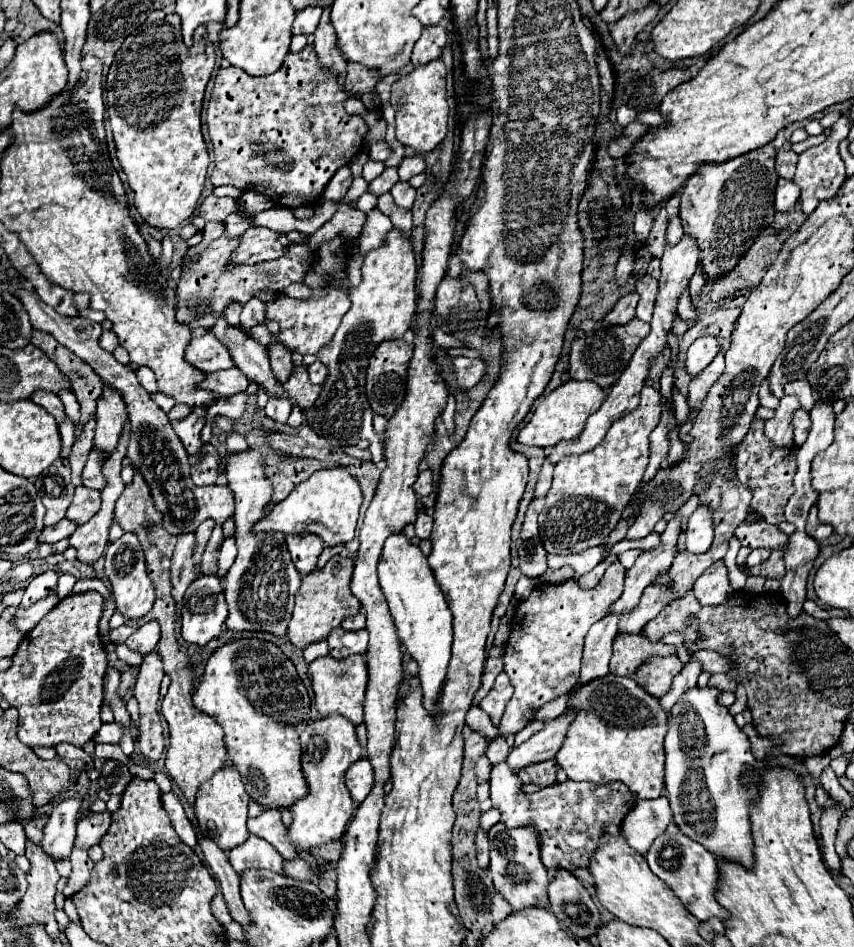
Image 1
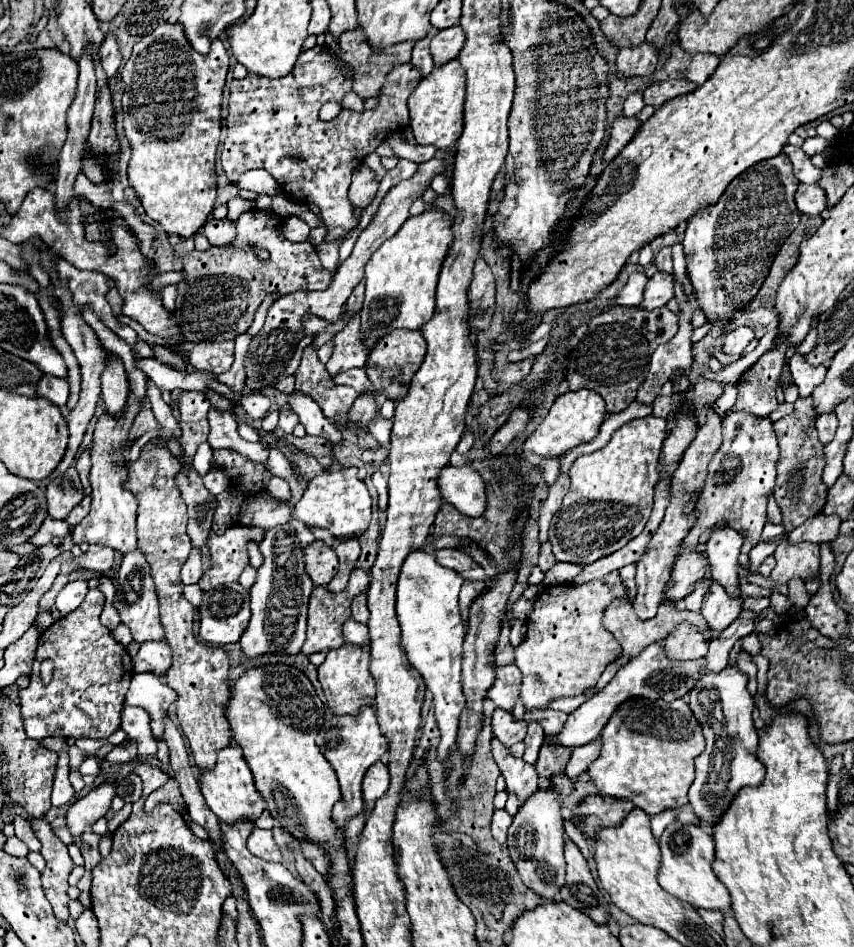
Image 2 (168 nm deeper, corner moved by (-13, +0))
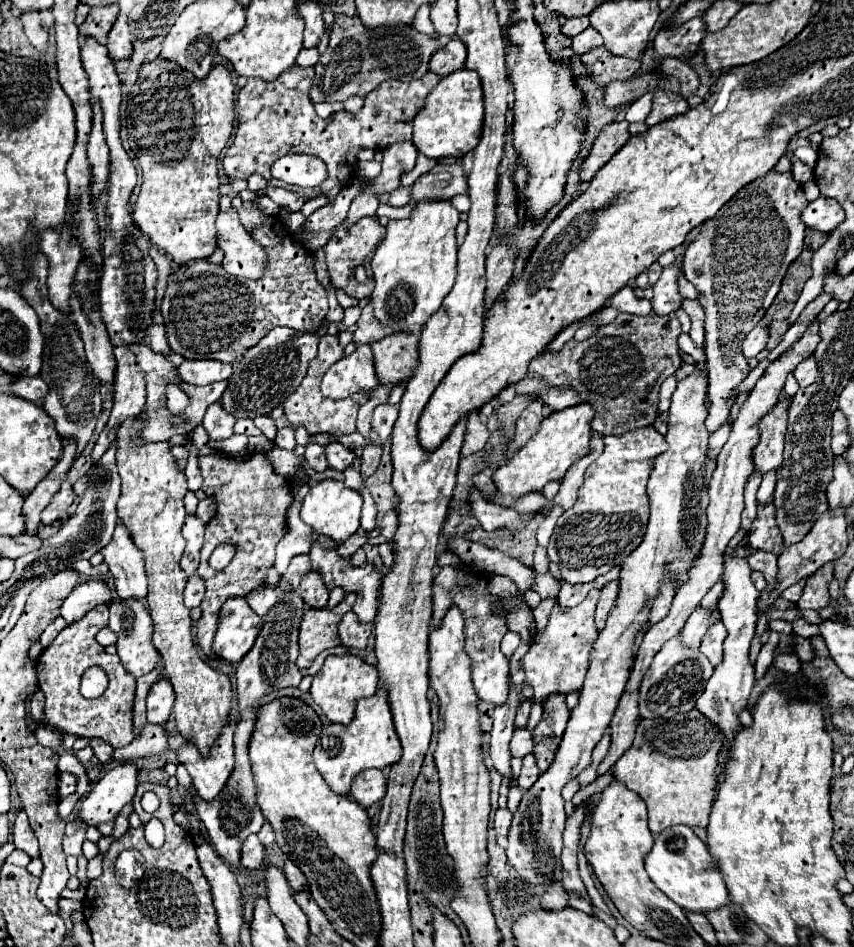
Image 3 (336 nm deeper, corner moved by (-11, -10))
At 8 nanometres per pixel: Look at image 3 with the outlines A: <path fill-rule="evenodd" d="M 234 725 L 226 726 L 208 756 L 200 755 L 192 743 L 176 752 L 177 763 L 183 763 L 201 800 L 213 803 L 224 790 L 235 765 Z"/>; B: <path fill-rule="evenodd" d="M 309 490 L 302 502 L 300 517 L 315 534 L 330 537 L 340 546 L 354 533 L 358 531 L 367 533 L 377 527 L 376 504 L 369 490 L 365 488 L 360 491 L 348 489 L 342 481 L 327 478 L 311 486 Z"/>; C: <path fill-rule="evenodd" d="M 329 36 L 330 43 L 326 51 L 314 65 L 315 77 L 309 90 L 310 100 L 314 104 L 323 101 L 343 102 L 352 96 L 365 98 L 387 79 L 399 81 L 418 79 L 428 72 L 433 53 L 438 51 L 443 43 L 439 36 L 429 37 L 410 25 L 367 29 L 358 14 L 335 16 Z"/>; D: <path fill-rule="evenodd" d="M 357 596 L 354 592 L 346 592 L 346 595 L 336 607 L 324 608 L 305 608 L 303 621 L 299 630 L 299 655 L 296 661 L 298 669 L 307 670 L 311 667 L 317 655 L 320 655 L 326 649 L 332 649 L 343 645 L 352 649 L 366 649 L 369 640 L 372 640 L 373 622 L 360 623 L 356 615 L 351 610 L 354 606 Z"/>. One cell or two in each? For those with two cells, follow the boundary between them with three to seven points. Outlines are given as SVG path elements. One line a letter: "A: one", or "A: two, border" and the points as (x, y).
A: one
B: two, border (360, 491), (362, 497), (358, 522), (360, 530)
C: one
D: two, border (350, 610), (337, 624), (337, 635), (341, 643)

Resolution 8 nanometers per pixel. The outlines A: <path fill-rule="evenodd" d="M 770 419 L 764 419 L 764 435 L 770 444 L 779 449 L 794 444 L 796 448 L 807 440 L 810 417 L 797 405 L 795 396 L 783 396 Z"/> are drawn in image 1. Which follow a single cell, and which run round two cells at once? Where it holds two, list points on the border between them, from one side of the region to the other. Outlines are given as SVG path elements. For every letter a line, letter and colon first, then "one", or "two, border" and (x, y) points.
A: two, border (798, 406), (791, 415), (793, 442)

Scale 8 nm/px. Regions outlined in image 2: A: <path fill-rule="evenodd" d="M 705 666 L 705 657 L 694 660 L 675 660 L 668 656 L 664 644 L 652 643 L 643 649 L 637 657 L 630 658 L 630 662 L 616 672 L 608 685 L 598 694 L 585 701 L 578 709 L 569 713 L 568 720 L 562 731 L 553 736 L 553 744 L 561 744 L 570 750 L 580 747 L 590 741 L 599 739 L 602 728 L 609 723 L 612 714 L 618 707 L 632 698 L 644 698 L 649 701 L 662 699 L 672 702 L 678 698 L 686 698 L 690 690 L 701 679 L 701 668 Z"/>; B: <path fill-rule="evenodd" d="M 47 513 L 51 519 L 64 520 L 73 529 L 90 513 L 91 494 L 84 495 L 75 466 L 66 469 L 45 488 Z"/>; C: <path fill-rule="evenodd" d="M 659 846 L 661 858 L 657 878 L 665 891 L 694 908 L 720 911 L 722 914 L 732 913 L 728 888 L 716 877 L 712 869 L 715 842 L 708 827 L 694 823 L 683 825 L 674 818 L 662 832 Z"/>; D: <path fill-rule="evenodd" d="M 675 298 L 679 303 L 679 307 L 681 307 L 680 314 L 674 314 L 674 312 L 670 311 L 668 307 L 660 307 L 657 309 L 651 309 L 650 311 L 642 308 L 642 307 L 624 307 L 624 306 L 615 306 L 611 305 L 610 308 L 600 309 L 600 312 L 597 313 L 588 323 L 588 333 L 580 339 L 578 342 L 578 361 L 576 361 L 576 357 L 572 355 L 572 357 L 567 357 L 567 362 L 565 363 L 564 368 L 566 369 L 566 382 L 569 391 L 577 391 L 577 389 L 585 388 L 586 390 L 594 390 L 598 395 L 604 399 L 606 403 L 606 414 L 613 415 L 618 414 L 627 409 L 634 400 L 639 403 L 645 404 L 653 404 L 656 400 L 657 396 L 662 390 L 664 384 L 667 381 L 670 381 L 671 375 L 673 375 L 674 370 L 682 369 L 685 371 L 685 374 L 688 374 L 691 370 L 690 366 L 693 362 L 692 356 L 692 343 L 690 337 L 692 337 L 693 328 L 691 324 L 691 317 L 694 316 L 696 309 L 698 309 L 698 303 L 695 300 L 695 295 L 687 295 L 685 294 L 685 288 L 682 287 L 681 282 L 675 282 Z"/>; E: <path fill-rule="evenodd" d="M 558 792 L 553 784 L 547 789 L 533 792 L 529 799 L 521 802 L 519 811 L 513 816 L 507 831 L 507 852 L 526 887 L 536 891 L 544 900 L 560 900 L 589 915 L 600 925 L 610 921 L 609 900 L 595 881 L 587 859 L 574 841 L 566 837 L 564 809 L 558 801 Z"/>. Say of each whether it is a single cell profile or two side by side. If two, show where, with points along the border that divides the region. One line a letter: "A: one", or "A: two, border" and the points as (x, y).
A: one
B: two, border (85, 495), (73, 507), (62, 519)
C: one
D: two, border (679, 314), (673, 337), (650, 355), (645, 378), (636, 391), (635, 399)
E: two, border (566, 837), (563, 840), (564, 882), (558, 891), (558, 896)

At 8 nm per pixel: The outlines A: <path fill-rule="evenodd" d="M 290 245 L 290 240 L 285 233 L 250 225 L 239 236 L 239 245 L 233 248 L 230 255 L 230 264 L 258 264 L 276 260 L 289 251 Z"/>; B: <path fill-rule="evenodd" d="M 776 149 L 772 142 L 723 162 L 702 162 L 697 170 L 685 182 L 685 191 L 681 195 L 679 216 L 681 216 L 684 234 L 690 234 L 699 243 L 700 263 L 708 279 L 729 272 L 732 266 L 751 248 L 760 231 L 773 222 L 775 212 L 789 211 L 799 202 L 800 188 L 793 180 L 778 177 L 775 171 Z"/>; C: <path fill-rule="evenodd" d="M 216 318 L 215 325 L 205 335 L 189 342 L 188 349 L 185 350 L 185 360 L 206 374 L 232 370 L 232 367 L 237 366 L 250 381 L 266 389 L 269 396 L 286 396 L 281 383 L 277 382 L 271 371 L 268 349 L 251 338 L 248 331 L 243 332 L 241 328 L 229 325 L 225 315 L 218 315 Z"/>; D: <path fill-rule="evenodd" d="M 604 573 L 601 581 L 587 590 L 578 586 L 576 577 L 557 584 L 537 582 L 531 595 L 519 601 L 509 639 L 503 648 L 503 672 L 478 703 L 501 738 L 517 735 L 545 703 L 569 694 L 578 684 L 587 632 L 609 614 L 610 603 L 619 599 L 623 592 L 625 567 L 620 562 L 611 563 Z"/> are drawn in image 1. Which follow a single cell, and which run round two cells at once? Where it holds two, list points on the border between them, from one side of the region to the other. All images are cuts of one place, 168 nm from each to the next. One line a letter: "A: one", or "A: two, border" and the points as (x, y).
A: one
B: two, border (780, 178), (776, 181), (773, 191), (773, 208), (776, 211)
C: two, border (208, 333), (213, 335), (224, 346), (236, 365)
D: two, border (503, 672), (508, 676), (513, 692), (504, 707), (497, 727)

